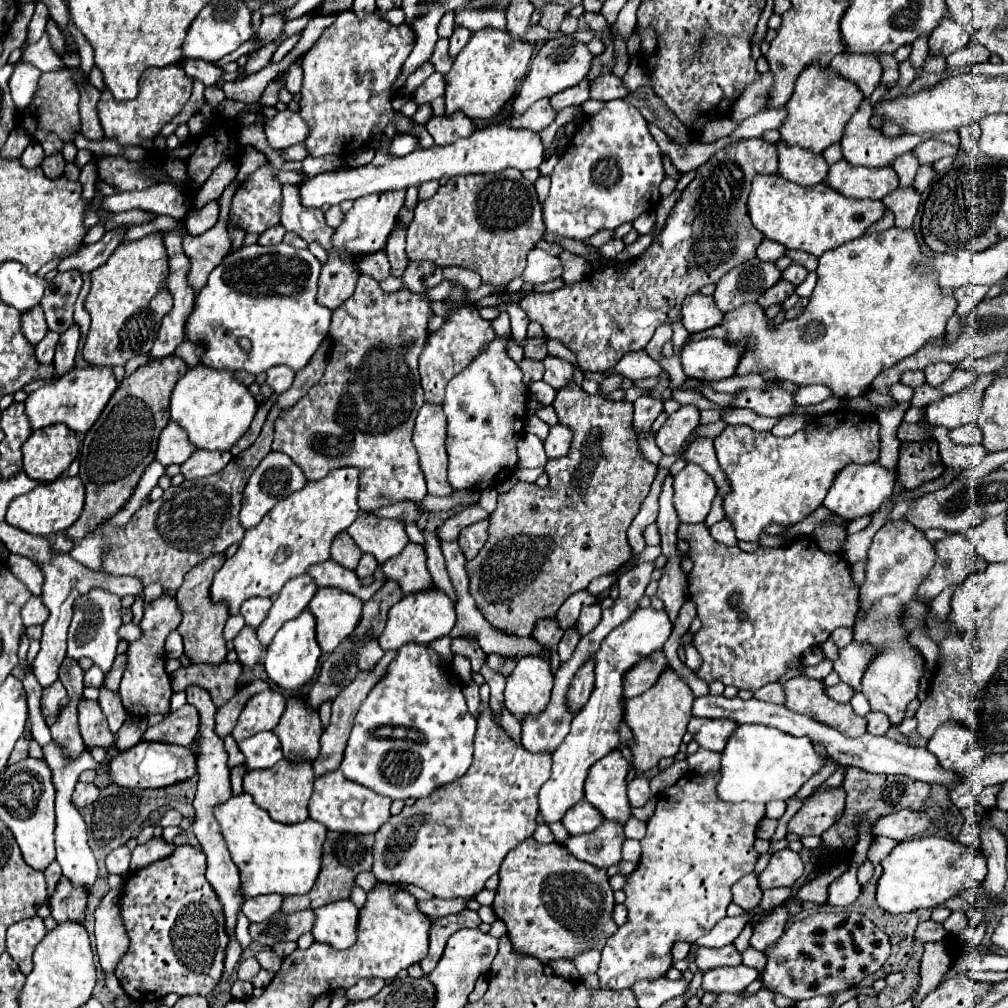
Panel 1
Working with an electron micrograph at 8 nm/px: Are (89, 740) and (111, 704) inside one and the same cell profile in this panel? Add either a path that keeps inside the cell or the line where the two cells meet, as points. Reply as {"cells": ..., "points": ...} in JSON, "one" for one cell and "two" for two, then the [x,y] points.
{"cells":"two","points":[[98,701],[98,704],[100,705],[100,708],[102,709],[102,712],[104,713],[106,720],[108,721],[110,730],[115,735]]}

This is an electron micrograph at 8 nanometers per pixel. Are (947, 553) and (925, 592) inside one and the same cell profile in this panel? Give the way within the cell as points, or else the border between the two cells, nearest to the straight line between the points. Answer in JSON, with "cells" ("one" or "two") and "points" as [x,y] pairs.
{"cells":"one","points":[[936,574]]}

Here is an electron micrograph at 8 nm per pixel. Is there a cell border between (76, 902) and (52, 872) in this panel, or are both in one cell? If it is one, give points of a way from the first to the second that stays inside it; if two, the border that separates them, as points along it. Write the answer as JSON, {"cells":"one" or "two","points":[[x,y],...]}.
{"cells":"two","points":[[49,895],[52,895],[54,893],[56,884],[63,875]]}

